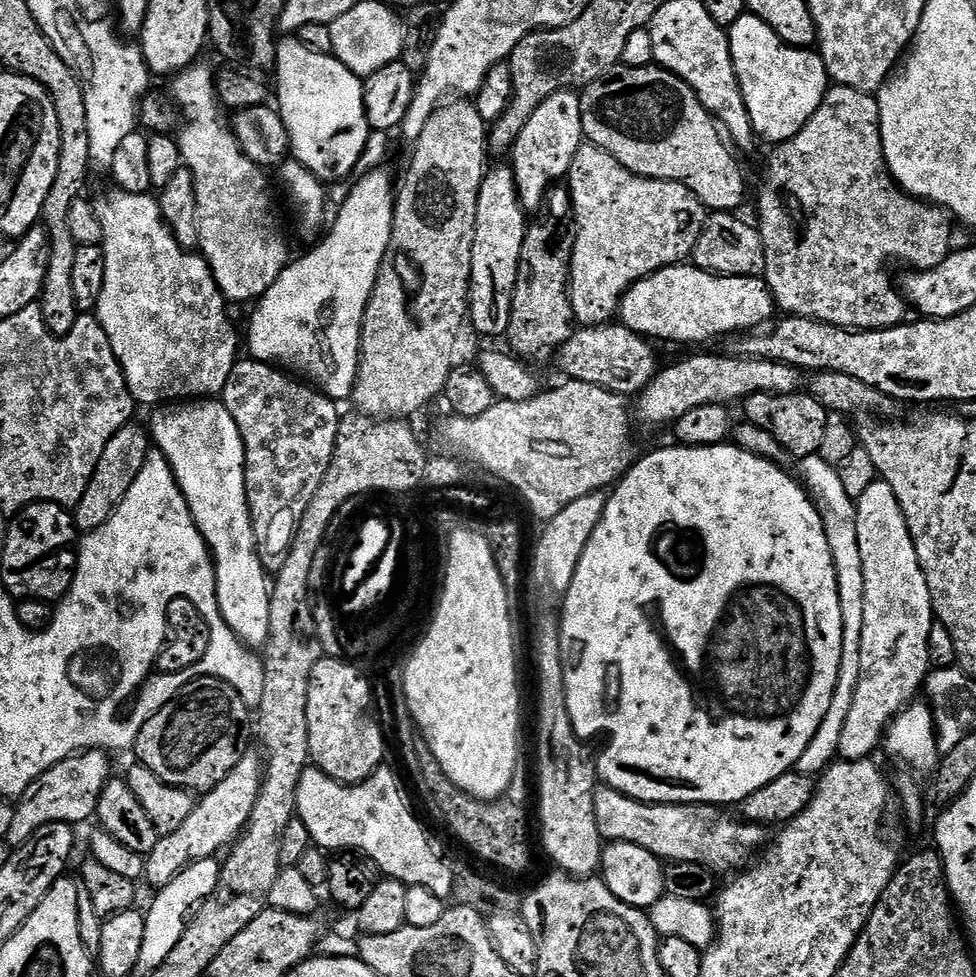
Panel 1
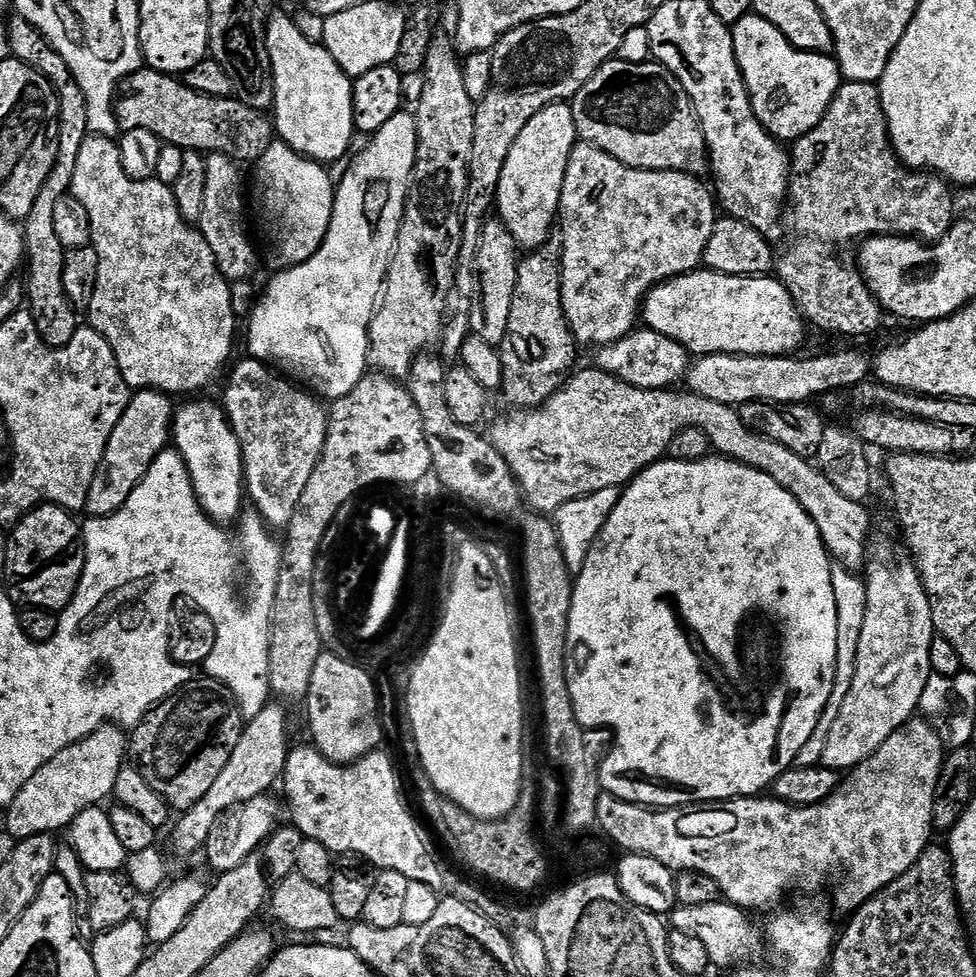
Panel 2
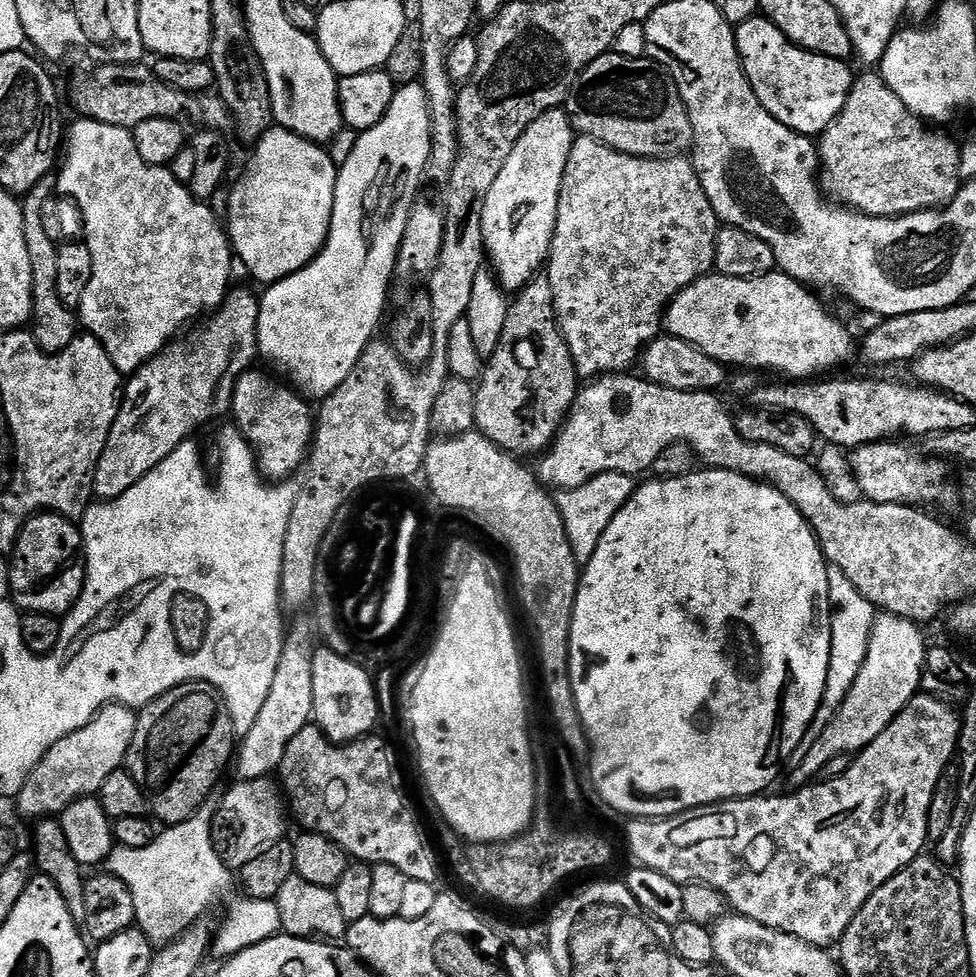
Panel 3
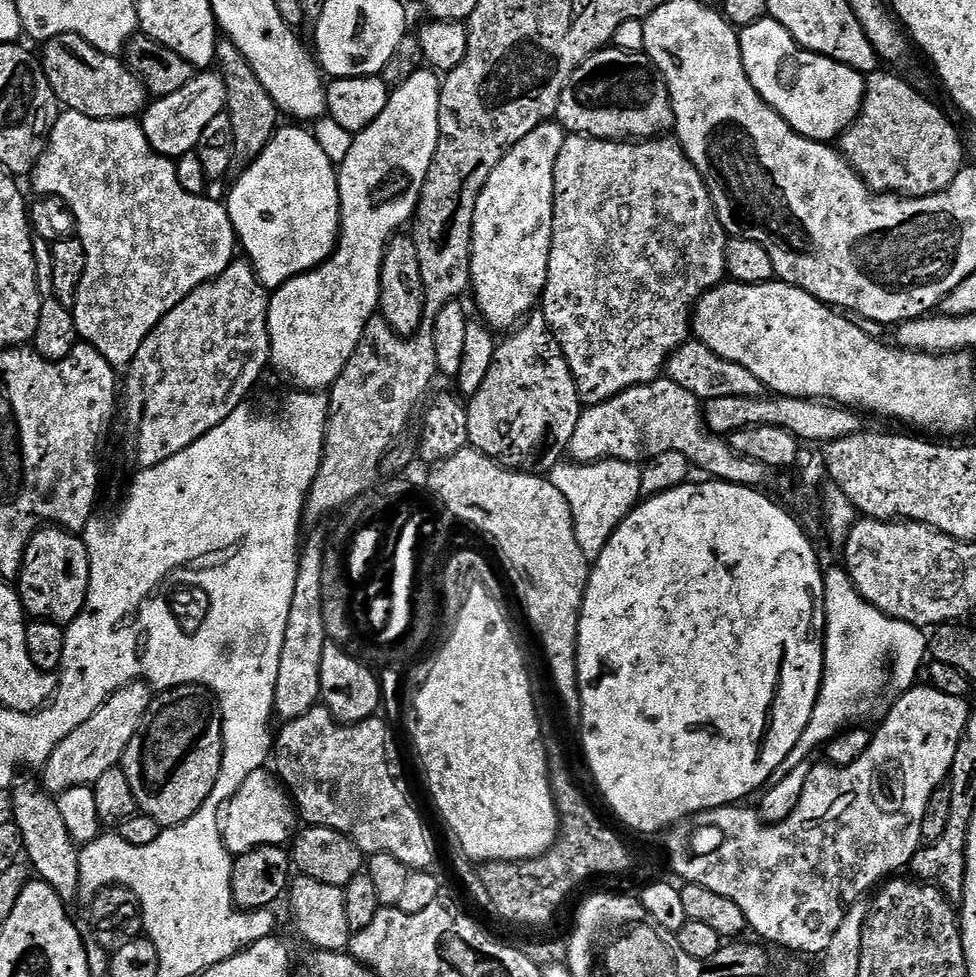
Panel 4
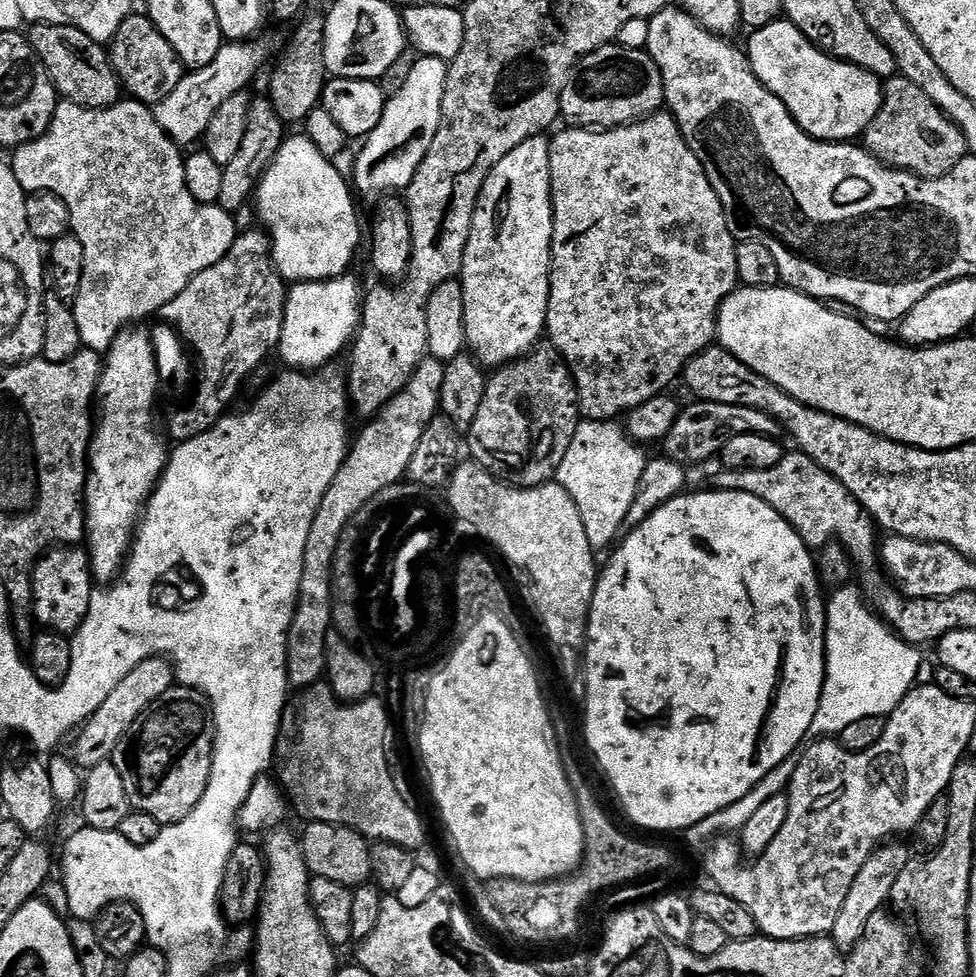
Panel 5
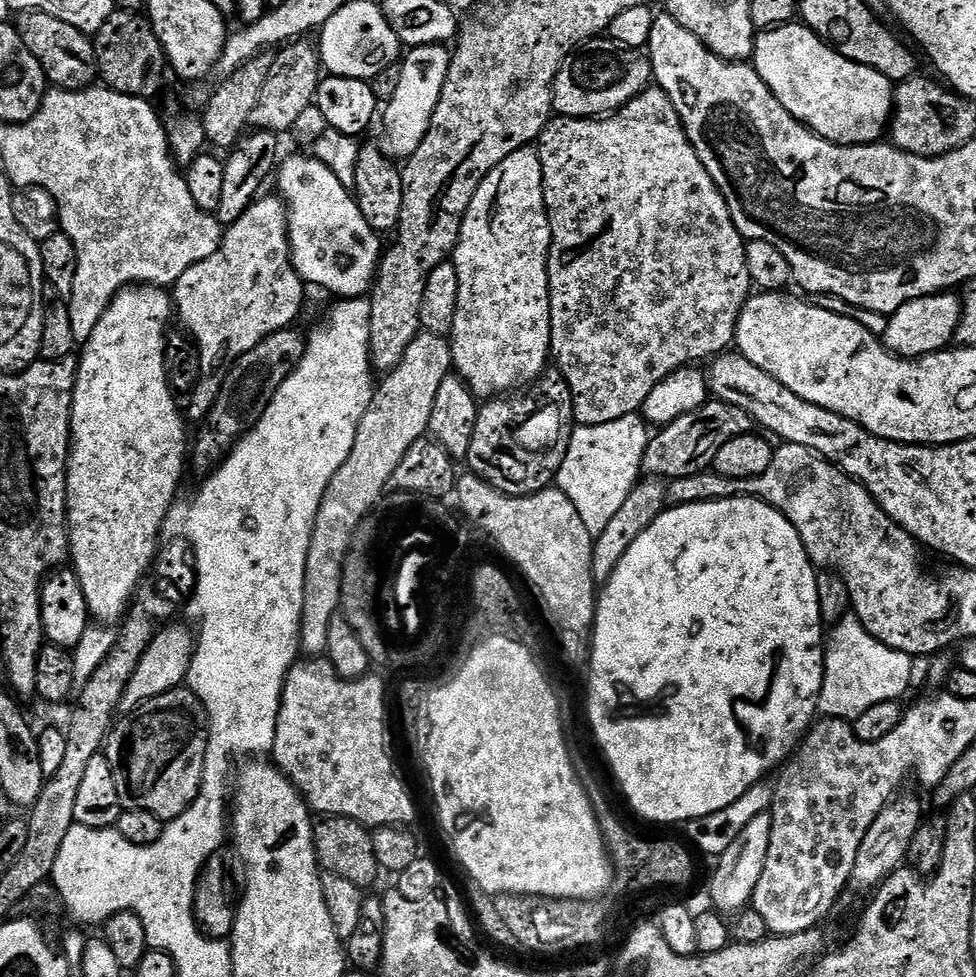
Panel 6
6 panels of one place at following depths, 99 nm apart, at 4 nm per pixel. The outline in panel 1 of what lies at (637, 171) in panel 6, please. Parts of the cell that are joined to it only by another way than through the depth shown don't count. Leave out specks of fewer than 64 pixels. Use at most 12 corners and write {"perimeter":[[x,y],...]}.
{"perimeter":[[581,144],[575,323],[599,326],[629,288],[685,263],[710,215],[678,182]]}

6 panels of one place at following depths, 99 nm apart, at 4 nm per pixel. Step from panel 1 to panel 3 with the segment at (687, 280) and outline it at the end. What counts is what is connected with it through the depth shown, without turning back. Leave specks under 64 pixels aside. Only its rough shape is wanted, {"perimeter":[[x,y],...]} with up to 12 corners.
{"perimeter":[[779,270],[709,274],[673,298],[667,335],[725,366],[804,382],[851,334]]}

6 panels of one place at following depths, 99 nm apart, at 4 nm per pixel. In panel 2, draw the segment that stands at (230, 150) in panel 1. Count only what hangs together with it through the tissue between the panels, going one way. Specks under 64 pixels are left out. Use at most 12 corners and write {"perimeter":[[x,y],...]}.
{"perimeter":[[206,159],[200,233],[230,282],[256,272],[240,172]]}

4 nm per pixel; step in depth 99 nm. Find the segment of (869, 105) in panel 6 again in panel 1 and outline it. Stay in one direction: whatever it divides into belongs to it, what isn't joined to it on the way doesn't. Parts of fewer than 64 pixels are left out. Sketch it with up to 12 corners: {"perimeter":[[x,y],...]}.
{"perimeter":[[746,14],[727,29],[752,131],[779,146],[822,106],[819,51]]}

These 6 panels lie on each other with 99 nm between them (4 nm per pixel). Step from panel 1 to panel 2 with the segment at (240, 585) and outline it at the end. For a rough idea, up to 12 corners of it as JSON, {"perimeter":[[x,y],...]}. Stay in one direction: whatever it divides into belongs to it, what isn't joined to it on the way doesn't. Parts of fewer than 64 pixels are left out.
{"perimeter":[[223,407],[175,409],[171,443],[217,524],[246,504],[244,459]]}

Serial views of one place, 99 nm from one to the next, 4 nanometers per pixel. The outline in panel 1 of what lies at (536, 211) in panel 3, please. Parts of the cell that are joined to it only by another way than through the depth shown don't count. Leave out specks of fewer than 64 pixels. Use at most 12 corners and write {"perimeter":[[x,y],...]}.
{"perimeter":[[575,91],[534,110],[510,153],[525,213],[545,207],[583,143]]}

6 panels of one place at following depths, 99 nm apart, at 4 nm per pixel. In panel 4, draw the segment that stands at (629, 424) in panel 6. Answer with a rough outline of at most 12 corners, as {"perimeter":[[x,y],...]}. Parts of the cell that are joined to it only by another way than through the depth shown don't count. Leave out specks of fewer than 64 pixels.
{"perimeter":[[561,462],[550,479],[595,562],[642,499],[641,465]]}

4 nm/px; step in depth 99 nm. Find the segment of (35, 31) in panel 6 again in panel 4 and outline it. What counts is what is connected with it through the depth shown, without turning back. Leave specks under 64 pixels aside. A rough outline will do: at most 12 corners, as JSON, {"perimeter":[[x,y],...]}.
{"perimeter":[[78,34],[43,45],[65,109],[99,120],[143,113],[150,93],[120,56]]}

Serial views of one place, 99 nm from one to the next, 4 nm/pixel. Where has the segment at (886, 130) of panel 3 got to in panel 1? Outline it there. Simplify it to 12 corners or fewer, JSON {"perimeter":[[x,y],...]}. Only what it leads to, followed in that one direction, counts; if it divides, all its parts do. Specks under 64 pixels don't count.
{"perimeter":[[829,87],[760,188],[790,316],[905,323],[954,220],[890,174],[875,95]]}

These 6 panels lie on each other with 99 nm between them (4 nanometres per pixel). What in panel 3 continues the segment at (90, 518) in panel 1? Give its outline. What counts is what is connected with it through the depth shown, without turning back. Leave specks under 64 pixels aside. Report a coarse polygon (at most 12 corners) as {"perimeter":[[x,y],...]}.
{"perimeter":[[229,291],[208,328],[127,377],[94,474],[126,494],[232,411],[258,356],[259,299]]}

